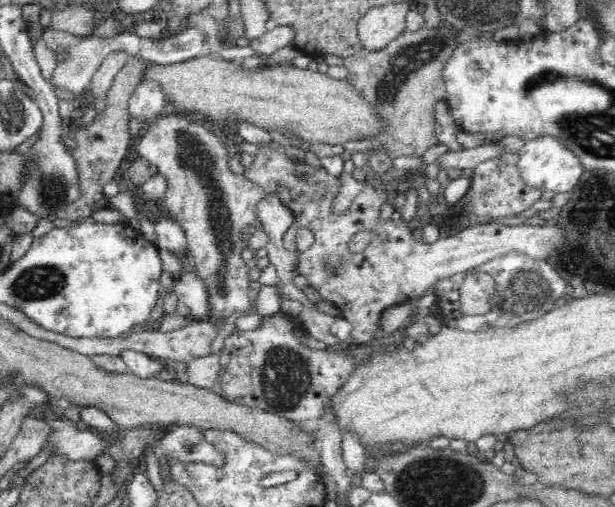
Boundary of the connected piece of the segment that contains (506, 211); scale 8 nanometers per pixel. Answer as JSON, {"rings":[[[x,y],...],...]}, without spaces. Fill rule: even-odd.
{"rings":[[[518,153],[500,155],[488,160],[473,171],[471,191],[473,191],[473,203],[467,206],[465,213],[475,214],[479,220],[489,217],[514,217],[528,209],[534,202],[542,197],[541,190],[531,189],[521,178],[518,167]]]}

